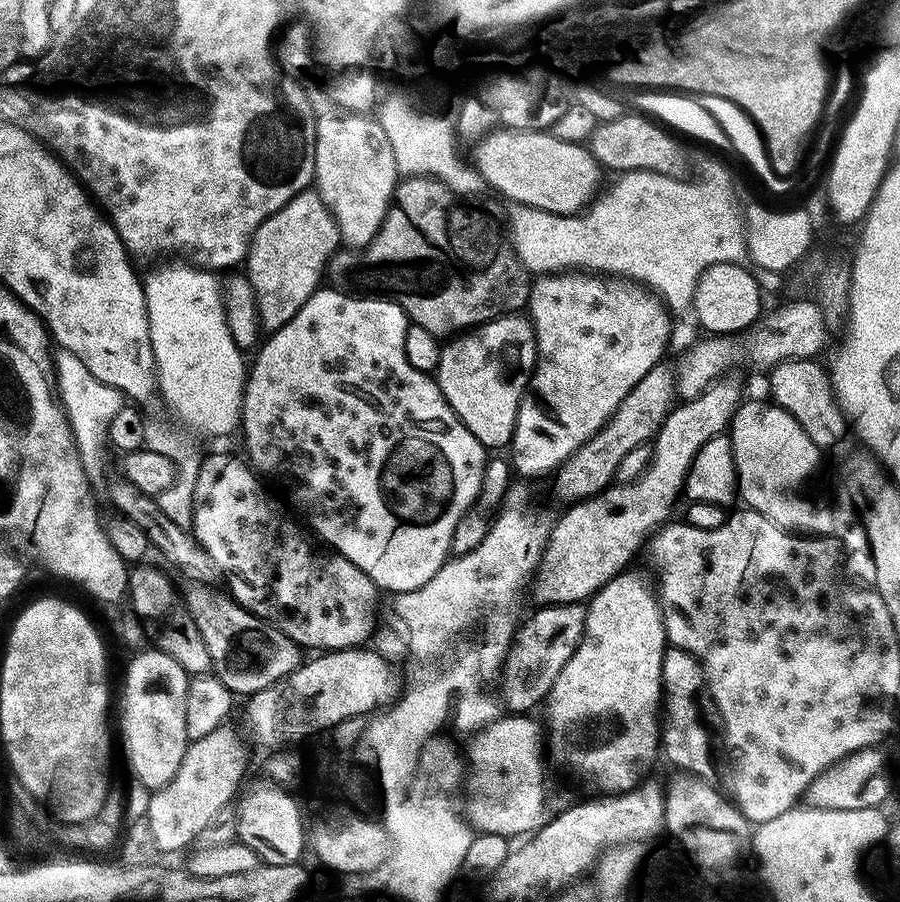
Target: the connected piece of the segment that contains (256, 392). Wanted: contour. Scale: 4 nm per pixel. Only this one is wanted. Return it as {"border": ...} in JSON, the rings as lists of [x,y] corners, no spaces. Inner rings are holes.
{"border":[[[327,286],[321,287],[300,307],[298,314],[290,318],[290,322],[271,333],[267,337],[269,340],[265,339],[259,345],[255,353],[256,361],[253,364],[251,361],[250,371],[244,382],[244,448],[248,451],[247,459],[251,467],[257,473],[265,472],[266,475],[273,476],[284,487],[293,506],[308,519],[309,526],[329,544],[327,547],[335,555],[344,556],[354,562],[354,566],[358,566],[364,574],[370,574],[377,588],[385,593],[399,594],[426,586],[426,582],[430,582],[430,578],[434,578],[434,574],[438,574],[438,570],[449,559],[459,518],[475,504],[480,493],[486,449],[478,442],[478,438],[474,438],[474,434],[470,434],[458,414],[454,414],[435,379],[429,373],[419,372],[414,370],[414,366],[410,366],[406,358],[406,334],[410,321],[402,306],[398,306],[393,300],[377,298],[372,294],[360,295],[364,296],[347,296],[346,293],[335,292]]]}

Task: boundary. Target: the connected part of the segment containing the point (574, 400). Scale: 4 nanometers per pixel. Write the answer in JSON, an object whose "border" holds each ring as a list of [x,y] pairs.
{"border":[[[544,274],[541,275],[541,280],[538,279],[532,285],[532,293],[528,295],[528,306],[526,309],[527,315],[530,317],[532,322],[532,329],[536,331],[536,362],[534,365],[534,371],[531,373],[530,376],[530,388],[531,391],[536,391],[538,395],[540,395],[540,400],[531,400],[531,398],[525,398],[520,401],[520,409],[518,410],[518,414],[516,415],[516,425],[514,426],[514,430],[512,431],[512,442],[510,445],[510,451],[512,451],[512,456],[510,455],[510,464],[513,469],[517,473],[520,472],[524,476],[544,476],[547,474],[555,473],[556,469],[560,467],[561,464],[564,463],[564,460],[570,458],[572,454],[580,449],[580,447],[587,442],[588,439],[591,438],[595,432],[597,432],[601,426],[605,422],[608,421],[610,417],[618,410],[618,406],[622,402],[622,398],[626,398],[626,394],[630,394],[630,390],[638,381],[646,375],[646,373],[653,368],[656,364],[661,363],[662,357],[660,356],[664,352],[664,347],[668,344],[668,335],[672,332],[672,324],[668,321],[668,316],[670,317],[670,312],[667,307],[651,291],[648,290],[641,290],[638,288],[633,288],[634,290],[629,290],[631,288],[629,285],[621,284],[622,286],[613,286],[615,284],[613,281],[605,280],[606,282],[600,282],[601,280],[599,277],[596,276],[585,276],[582,274]]]}

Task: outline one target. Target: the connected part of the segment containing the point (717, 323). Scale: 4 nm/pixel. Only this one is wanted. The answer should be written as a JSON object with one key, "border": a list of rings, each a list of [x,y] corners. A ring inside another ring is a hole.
{"border":[[[715,264],[710,266],[696,283],[692,295],[691,311],[696,312],[696,320],[708,334],[735,334],[743,332],[760,315],[762,293],[755,275],[742,264]]]}

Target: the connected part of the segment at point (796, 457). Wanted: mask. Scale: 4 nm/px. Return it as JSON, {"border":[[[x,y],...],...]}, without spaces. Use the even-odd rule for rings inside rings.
{"border":[[[745,399],[732,416],[730,423],[730,439],[734,450],[736,463],[736,486],[739,499],[749,508],[770,518],[780,528],[787,528],[797,534],[812,534],[820,524],[820,512],[812,500],[804,497],[804,483],[812,476],[822,456],[821,449],[808,437],[806,430],[802,430],[800,423],[786,411],[771,402],[763,404],[760,400]]]}

